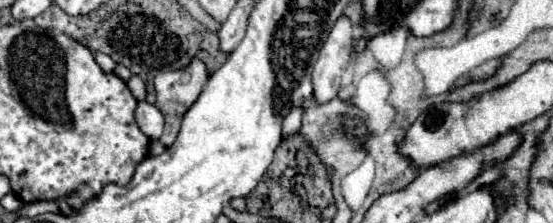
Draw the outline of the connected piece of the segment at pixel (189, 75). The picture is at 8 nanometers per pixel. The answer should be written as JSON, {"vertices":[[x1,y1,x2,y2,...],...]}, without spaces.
{"vertices":[[193,60,185,70,177,72,161,72,155,76,155,106,165,116,165,132,159,138,165,146,171,146,181,130,181,118,185,110,193,106,199,98,203,86,207,82,205,64,201,60]]}

